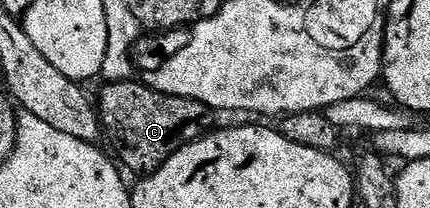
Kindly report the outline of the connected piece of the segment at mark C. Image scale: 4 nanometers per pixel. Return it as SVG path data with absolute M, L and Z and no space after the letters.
M135 79L123 80L117 84L105 83L103 87L100 100L98 96L103 135L106 140L108 136L112 143L111 151L118 160L120 155L119 163L132 172L156 172L178 150L200 139L213 127L213 109L194 98L162 94L149 84L137 82Z

